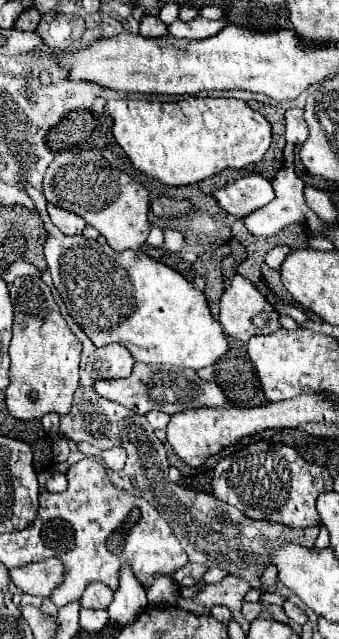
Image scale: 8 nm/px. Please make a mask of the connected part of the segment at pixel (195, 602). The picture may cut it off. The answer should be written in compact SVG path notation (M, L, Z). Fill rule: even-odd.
M228 575L216 585L206 585L194 599L178 599L178 607L196 615L208 615L214 605L226 605L236 617L240 615L240 605L244 603L246 593L252 591L252 585L242 577Z

